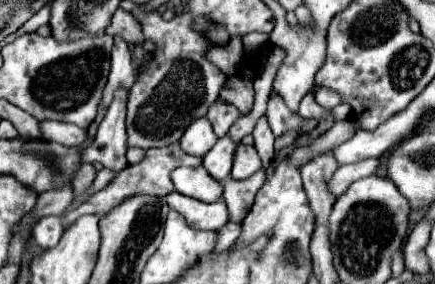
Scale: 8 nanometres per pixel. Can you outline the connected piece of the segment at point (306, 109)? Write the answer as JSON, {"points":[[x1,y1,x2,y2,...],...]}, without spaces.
{"points":[[307,92,307,94,303,96,297,114,299,114,301,118,313,118,313,120,317,120,319,124,317,124,317,128,315,128,315,134,321,134,321,132,325,132,325,130,329,130,329,128,333,126,333,120,331,120,329,112,315,102,315,96,313,96,313,94,315,94,315,92]]}

